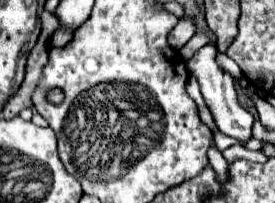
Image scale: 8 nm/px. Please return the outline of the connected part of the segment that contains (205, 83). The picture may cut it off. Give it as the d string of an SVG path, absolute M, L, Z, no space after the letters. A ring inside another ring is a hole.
M205 45L201 47L189 61L187 61L187 69L191 75L197 77L199 81L199 87L201 87L201 93L205 97L205 103L215 119L215 125L221 133L229 135L229 137L235 137L239 141L247 141L251 137L251 125L253 125L253 115L247 113L239 101L237 101L237 91L235 91L235 79L221 71L219 65L215 63L215 45Z

